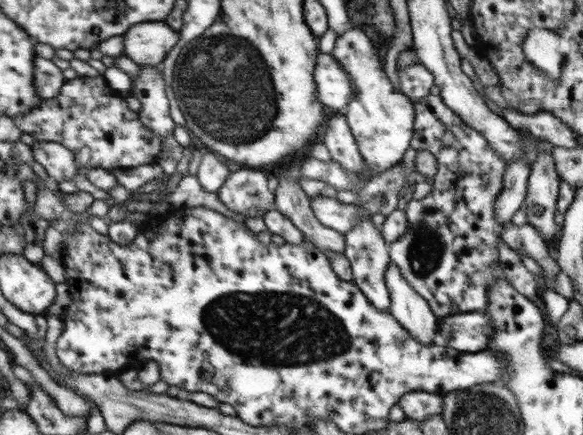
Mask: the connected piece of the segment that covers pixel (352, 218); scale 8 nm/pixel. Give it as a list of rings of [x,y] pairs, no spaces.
[[[314,196],[310,199],[311,209],[315,217],[327,227],[345,235],[359,222],[359,207],[355,205],[339,204],[336,199]]]

